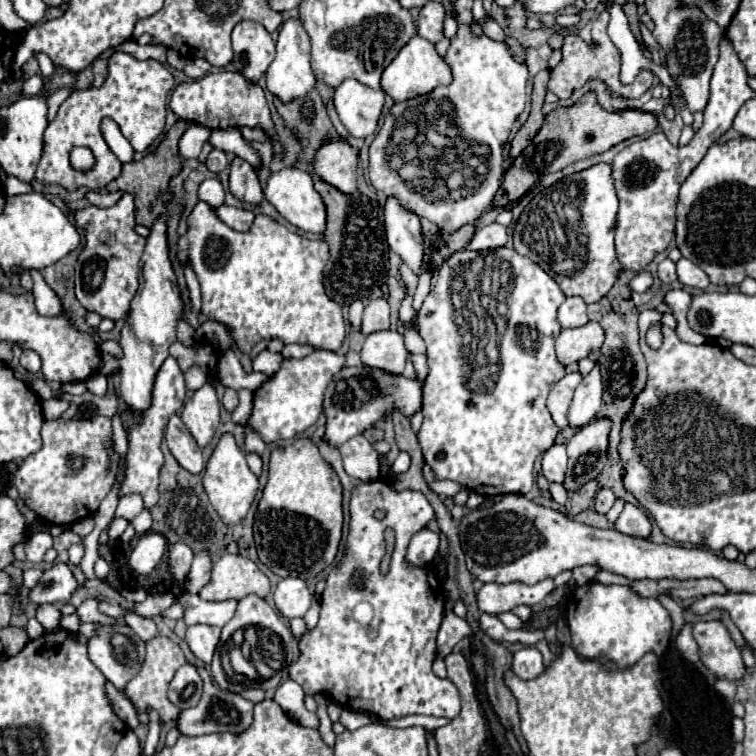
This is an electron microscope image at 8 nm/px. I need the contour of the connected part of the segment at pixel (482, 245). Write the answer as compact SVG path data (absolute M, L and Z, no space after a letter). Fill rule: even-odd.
M493 222L489 226L483 226L475 232L471 244L469 244L469 250L491 250L491 248L499 248L499 246L505 246L507 244L507 228Z

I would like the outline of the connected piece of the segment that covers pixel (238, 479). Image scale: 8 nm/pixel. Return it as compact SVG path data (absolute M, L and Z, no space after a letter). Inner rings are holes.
M225 432L211 458L207 460L207 468L203 472L203 488L205 492L209 494L209 502L217 508L219 516L227 522L227 524L237 524L249 510L251 502L255 500L255 494L257 494L257 488L259 488L259 480L257 476L249 470L247 466L247 460L245 460L245 454L243 450L235 444L235 438L233 434Z

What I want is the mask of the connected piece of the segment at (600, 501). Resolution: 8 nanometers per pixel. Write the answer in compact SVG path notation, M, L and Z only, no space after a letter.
M601 488L601 492L595 498L595 510L599 514L607 514L611 510L613 502L615 502L615 494L611 492L611 488Z

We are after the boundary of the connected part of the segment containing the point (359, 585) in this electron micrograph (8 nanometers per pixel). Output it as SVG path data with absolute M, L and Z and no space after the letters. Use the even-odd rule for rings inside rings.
M375 480L357 486L359 502L351 502L349 512L349 538L347 550L341 558L335 572L331 570L327 576L327 588L321 596L321 616L315 630L305 630L299 640L299 658L289 668L289 678L301 684L307 694L323 694L329 700L341 704L343 708L361 710L367 714L375 714L381 718L401 718L407 714L429 714L437 718L455 718L461 710L459 692L451 680L441 680L433 674L431 664L437 652L437 632L443 618L443 596L439 594L439 582L435 576L429 576L425 568L409 566L405 560L405 552L413 534L423 530L433 518L435 510L427 502L421 492L401 490L397 492L389 482ZM377 510L385 512L383 520L375 520L373 514ZM383 530L395 530L395 548L391 552L391 566L387 576L381 576L381 560L385 556L385 536ZM359 602L369 602L373 606L373 620L367 626L361 626L353 618L353 608Z

